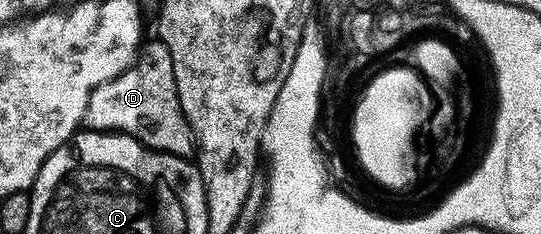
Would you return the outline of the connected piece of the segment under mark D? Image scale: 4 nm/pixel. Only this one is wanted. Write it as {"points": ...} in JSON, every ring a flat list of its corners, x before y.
{"points":[[159,42,145,43,134,64,112,80,99,84,90,94,83,127,93,132,122,132,158,152,191,157,197,146,180,105,174,82,174,62,168,47]]}

